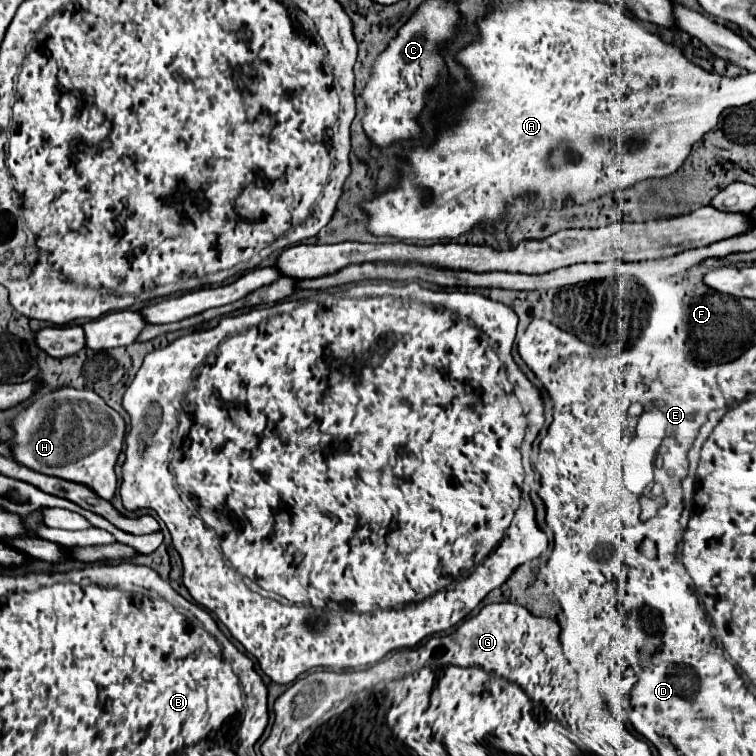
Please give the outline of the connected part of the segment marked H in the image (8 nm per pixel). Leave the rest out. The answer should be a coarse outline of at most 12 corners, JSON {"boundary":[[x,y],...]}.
{"boundary":[[64,386],[14,418],[16,462],[114,498],[126,424]]}

